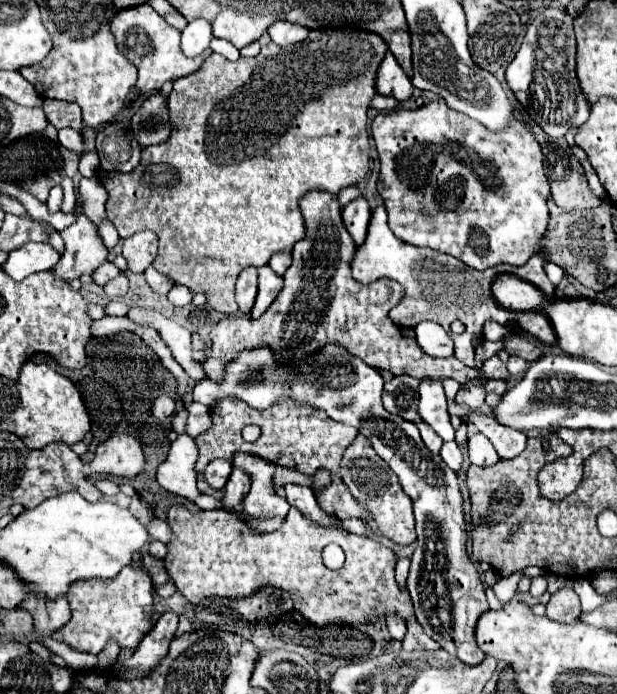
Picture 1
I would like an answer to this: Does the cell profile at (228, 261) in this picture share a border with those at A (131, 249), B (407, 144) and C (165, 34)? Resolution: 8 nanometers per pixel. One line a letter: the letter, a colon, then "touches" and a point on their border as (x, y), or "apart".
A: touches (152, 232)
B: touches (368, 131)
C: touches (195, 70)

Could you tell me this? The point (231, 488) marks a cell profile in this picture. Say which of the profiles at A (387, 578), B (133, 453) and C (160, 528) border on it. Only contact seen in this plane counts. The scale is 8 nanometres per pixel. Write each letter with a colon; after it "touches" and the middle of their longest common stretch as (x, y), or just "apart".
A: touches (233, 511)
B: apart
C: apart

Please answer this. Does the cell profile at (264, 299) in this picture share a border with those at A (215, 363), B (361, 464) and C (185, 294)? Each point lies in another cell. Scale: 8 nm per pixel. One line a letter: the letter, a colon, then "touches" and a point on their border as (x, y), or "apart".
A: touches (270, 303)
B: apart
C: apart

